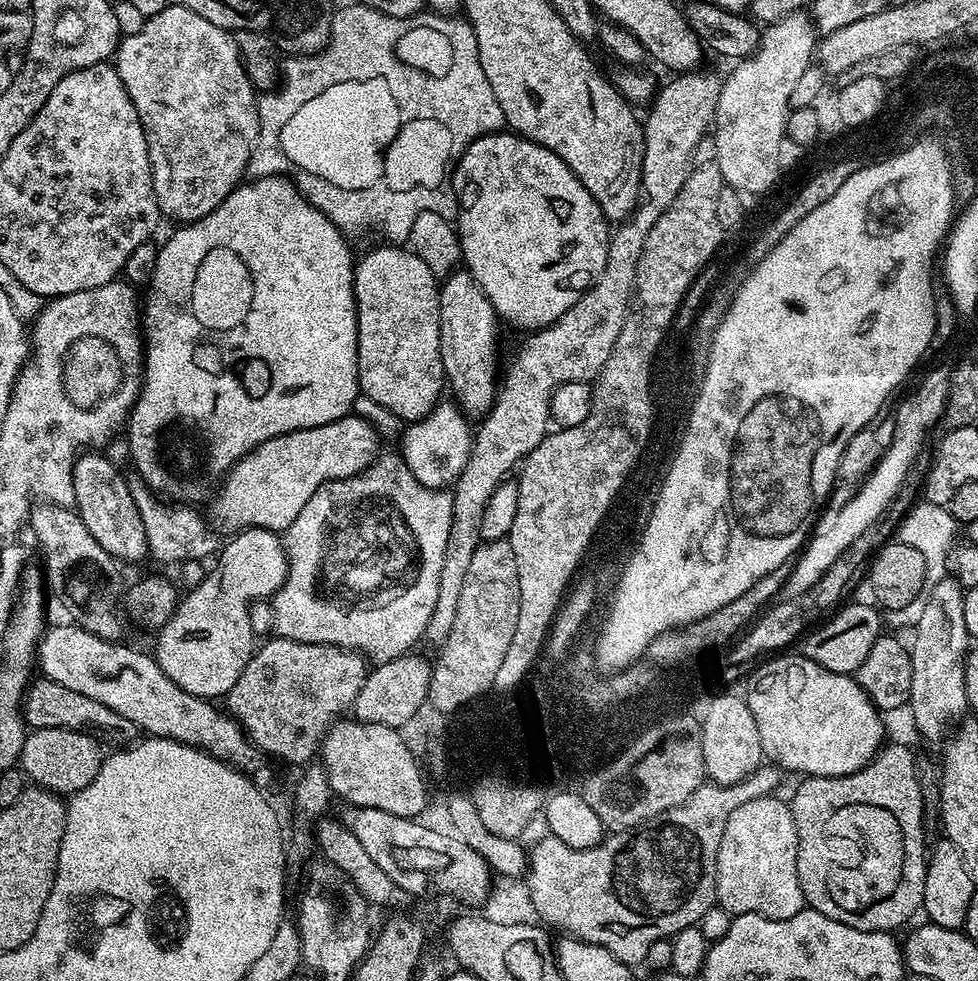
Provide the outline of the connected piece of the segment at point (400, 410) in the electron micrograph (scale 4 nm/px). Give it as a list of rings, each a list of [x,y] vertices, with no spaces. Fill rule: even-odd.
[[[388,246],[392,248],[376,248],[368,252],[364,257],[355,261],[356,277],[354,278],[354,290],[356,291],[356,317],[358,318],[358,378],[360,379],[360,391],[365,397],[378,406],[390,410],[395,414],[397,421],[415,422],[428,416],[436,405],[441,403],[443,392],[446,392],[444,379],[444,367],[442,366],[442,354],[440,353],[440,339],[438,338],[438,318],[440,317],[440,284],[438,277],[432,273],[430,266],[418,258],[418,254],[404,246]]]

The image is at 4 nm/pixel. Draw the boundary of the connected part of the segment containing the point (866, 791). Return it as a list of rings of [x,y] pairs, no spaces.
[[[885,743],[875,758],[862,770],[845,776],[809,776],[801,779],[796,793],[790,799],[794,830],[796,831],[795,869],[798,882],[802,887],[805,903],[826,918],[834,918],[834,922],[842,922],[854,930],[863,932],[895,933],[915,912],[924,907],[924,870],[926,867],[926,844],[924,848],[924,792],[920,789],[920,780],[916,777],[916,756],[904,744]]]

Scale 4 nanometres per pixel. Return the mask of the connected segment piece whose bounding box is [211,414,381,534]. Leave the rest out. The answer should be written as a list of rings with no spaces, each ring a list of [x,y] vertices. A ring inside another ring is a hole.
[[[355,414],[326,426],[303,428],[270,438],[247,452],[223,477],[211,501],[212,516],[222,527],[231,530],[268,528],[271,532],[283,533],[294,518],[302,514],[302,506],[310,502],[310,494],[314,494],[320,484],[333,480],[348,482],[366,471],[381,451],[379,439],[370,421]]]

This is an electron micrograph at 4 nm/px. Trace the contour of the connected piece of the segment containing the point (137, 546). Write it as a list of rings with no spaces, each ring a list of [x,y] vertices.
[[[88,450],[76,458],[76,465],[72,467],[72,481],[76,495],[74,509],[98,545],[108,551],[115,561],[140,560],[144,555],[147,557],[150,552],[145,513],[140,513],[140,508],[136,505],[136,496],[132,493],[131,486],[124,481],[123,474],[106,457],[100,455],[104,454],[96,450]]]

